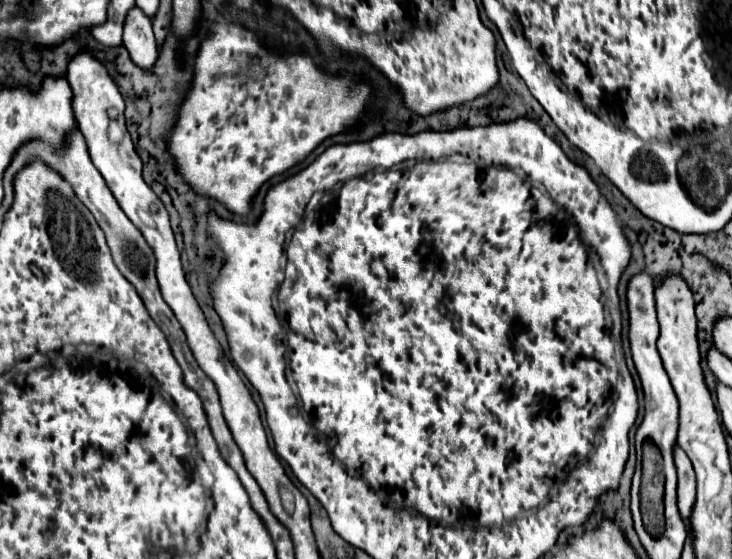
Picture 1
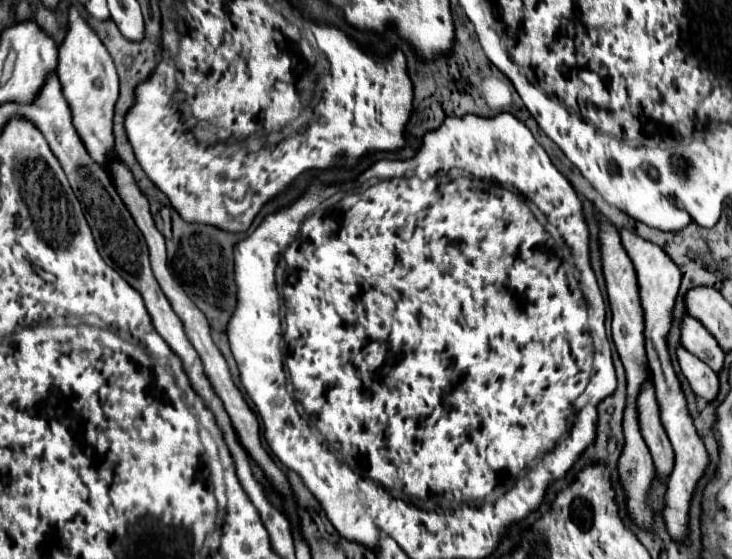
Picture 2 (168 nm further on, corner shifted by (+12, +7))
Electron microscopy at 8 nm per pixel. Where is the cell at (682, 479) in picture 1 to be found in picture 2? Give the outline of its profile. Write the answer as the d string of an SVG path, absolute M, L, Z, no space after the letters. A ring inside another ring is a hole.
M646 383L638 397L638 413L640 413L640 431L644 435L644 441L652 453L658 479L662 483L668 481L672 475L674 465L674 449L668 441L668 435L660 423L660 411L654 395L652 383Z

